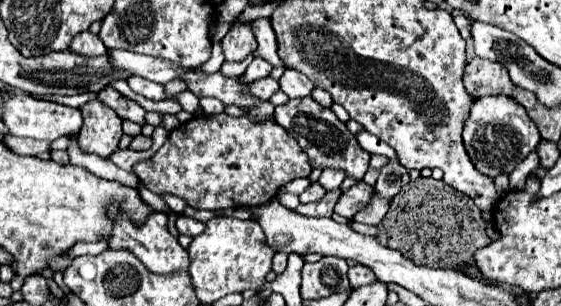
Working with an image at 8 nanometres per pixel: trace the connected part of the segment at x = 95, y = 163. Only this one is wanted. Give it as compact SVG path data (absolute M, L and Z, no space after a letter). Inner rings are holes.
M73 137L73 143L71 147L67 149L69 151L69 157L71 157L71 163L73 165L79 165L79 167L85 167L87 171L91 171L93 175L97 177L103 177L103 179L115 179L123 185L129 185L129 187L137 187L137 177L115 167L109 159L101 159L101 157L95 157L91 153L83 153L79 147L77 147L77 141Z

